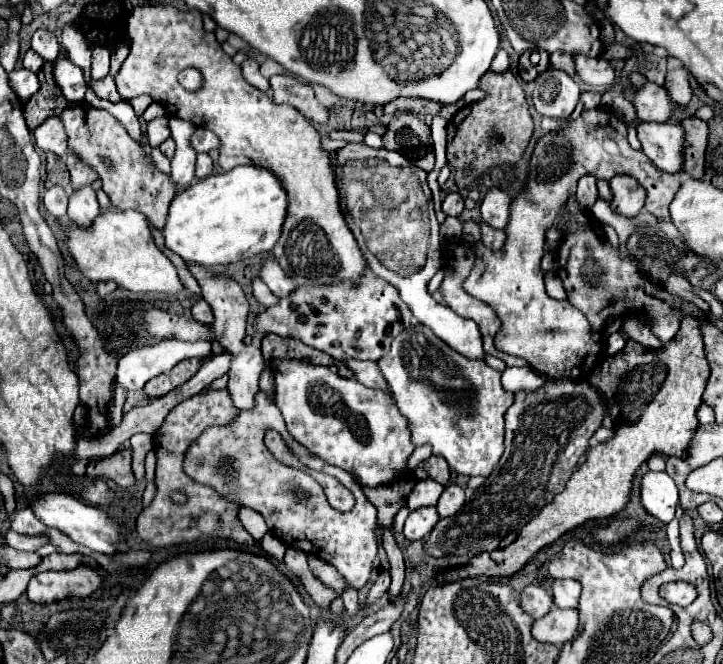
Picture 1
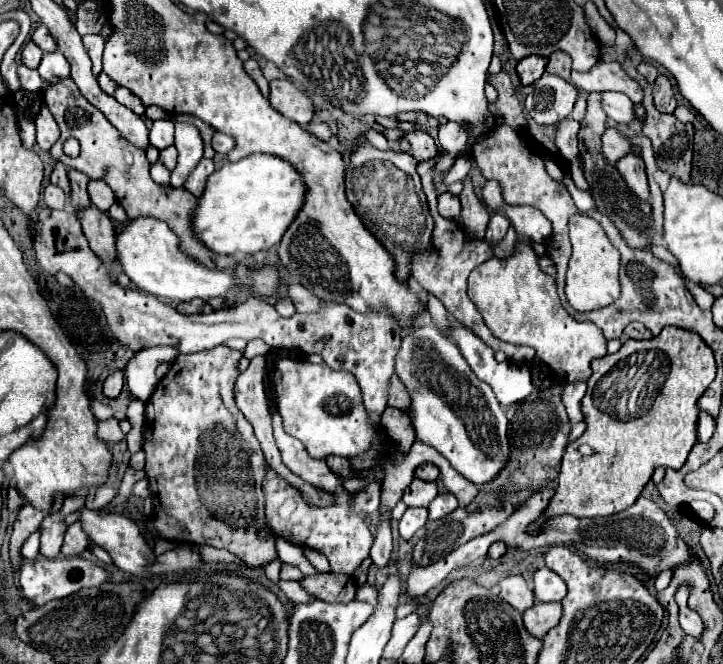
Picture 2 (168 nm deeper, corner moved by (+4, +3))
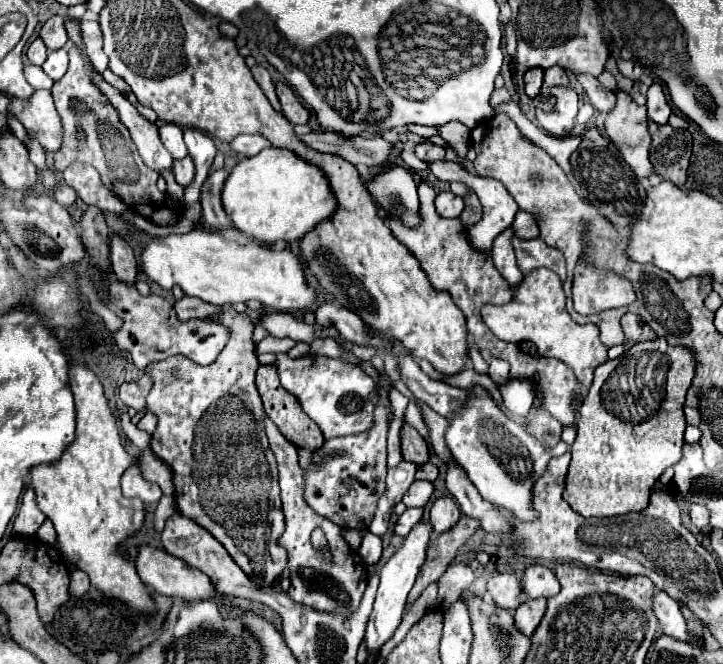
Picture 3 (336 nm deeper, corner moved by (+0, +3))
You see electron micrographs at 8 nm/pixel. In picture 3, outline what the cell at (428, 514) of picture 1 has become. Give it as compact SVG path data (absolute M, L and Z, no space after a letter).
M406 508L406 512L398 518L396 526L394 526L394 534L398 536L406 536L408 530L412 530L412 526L422 518L422 508Z

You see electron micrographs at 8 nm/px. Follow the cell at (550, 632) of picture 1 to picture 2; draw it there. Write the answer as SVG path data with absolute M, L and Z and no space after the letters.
M550 602L550 604L534 604L532 608L528 608L524 614L524 626L526 630L536 636L536 638L544 638L544 634L548 634L548 630L556 628L560 624L562 618L562 604L560 602Z

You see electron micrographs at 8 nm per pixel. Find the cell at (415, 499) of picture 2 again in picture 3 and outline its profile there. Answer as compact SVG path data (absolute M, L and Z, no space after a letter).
M414 480L412 486L408 488L408 492L404 494L402 502L404 502L408 508L412 508L412 506L420 506L420 508L422 508L422 506L430 500L432 492L434 492L434 486L432 486L430 482Z

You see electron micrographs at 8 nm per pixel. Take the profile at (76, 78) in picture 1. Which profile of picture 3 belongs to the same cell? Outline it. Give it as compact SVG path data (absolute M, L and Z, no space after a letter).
M60 48L60 50L50 52L48 58L46 58L46 62L42 64L42 70L44 70L52 80L60 80L60 78L66 74L66 70L68 70L68 54L66 54L66 50Z

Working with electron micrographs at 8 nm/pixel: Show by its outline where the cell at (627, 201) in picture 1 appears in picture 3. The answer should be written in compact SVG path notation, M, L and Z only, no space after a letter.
M618 90L616 104L608 112L604 128L638 178L652 174L650 134L646 122L646 106L638 106L626 92Z

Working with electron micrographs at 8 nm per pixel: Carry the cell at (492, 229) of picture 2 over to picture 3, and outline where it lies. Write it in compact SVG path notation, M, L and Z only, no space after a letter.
M512 228L504 230L504 234L496 236L494 240L494 246L490 250L492 254L492 260L494 260L494 266L498 268L498 272L502 274L502 278L510 284L510 288L516 288L524 274L518 270L518 264L516 264L516 256L514 256L514 248L510 244L510 238L514 236Z

